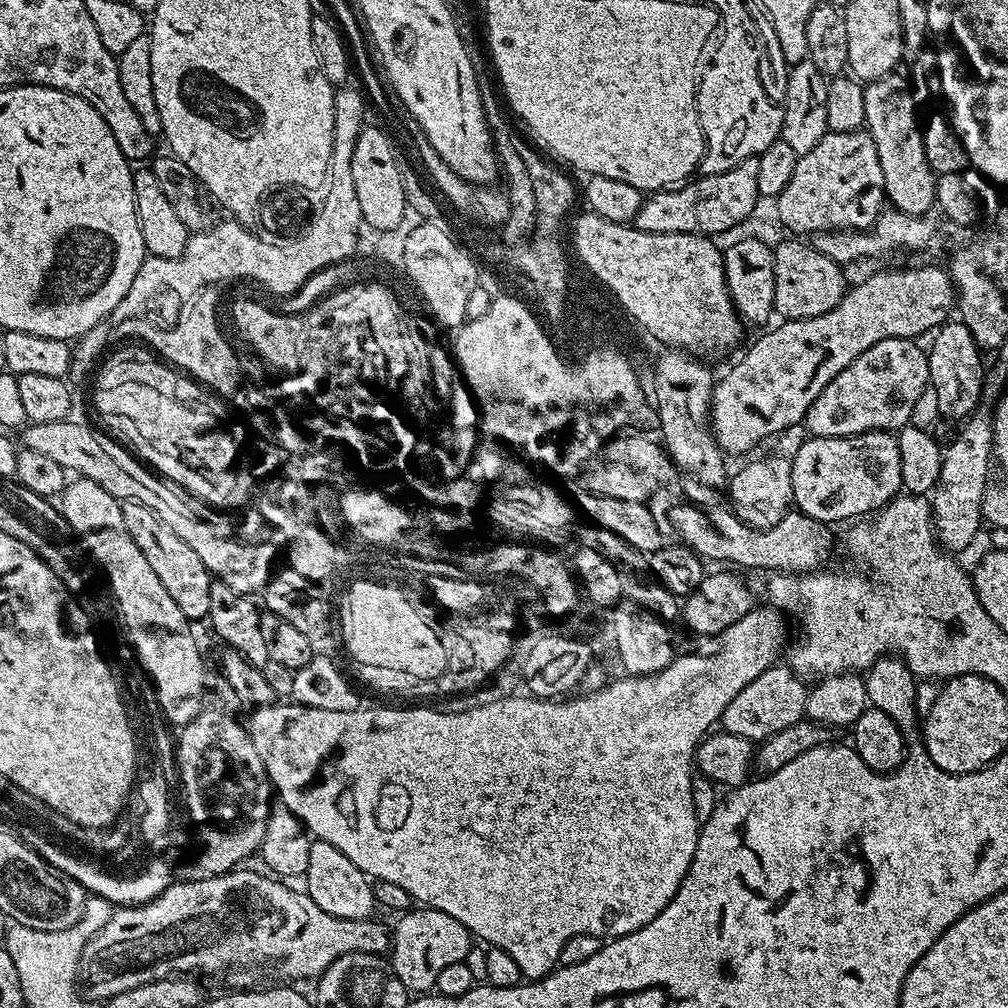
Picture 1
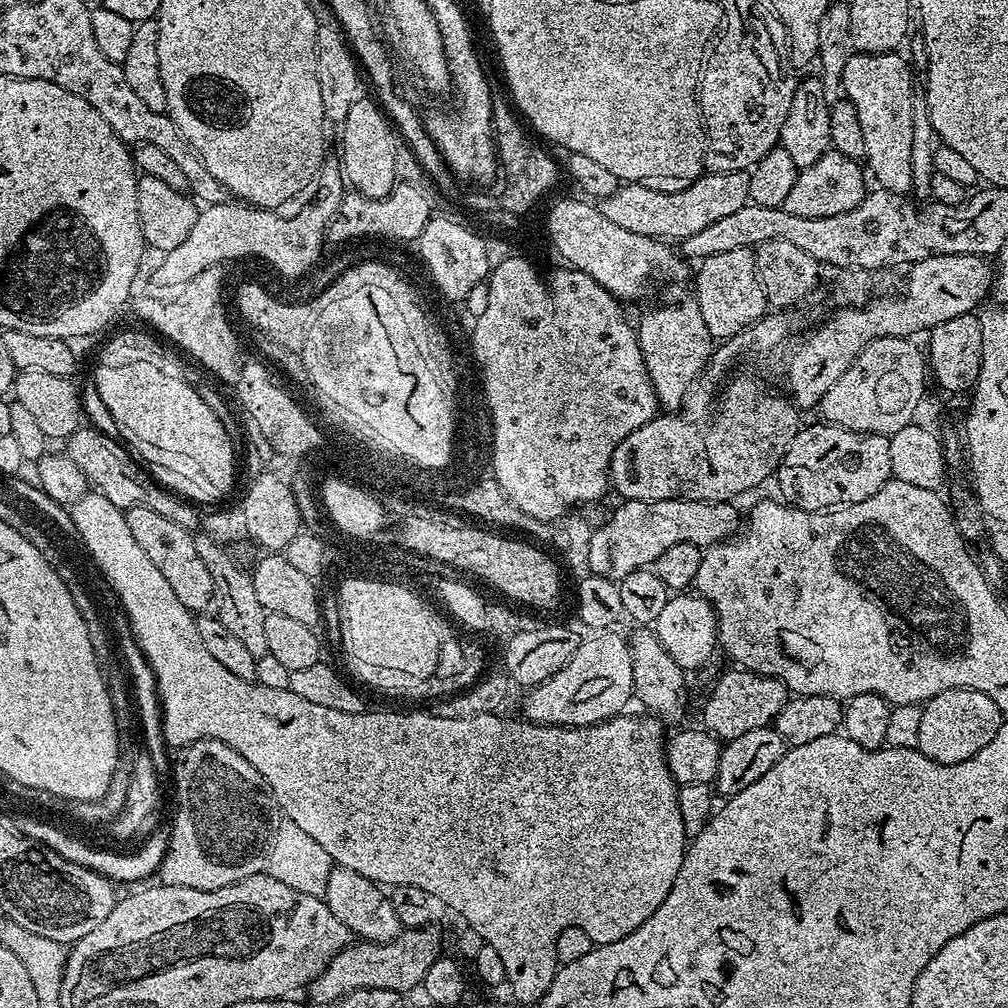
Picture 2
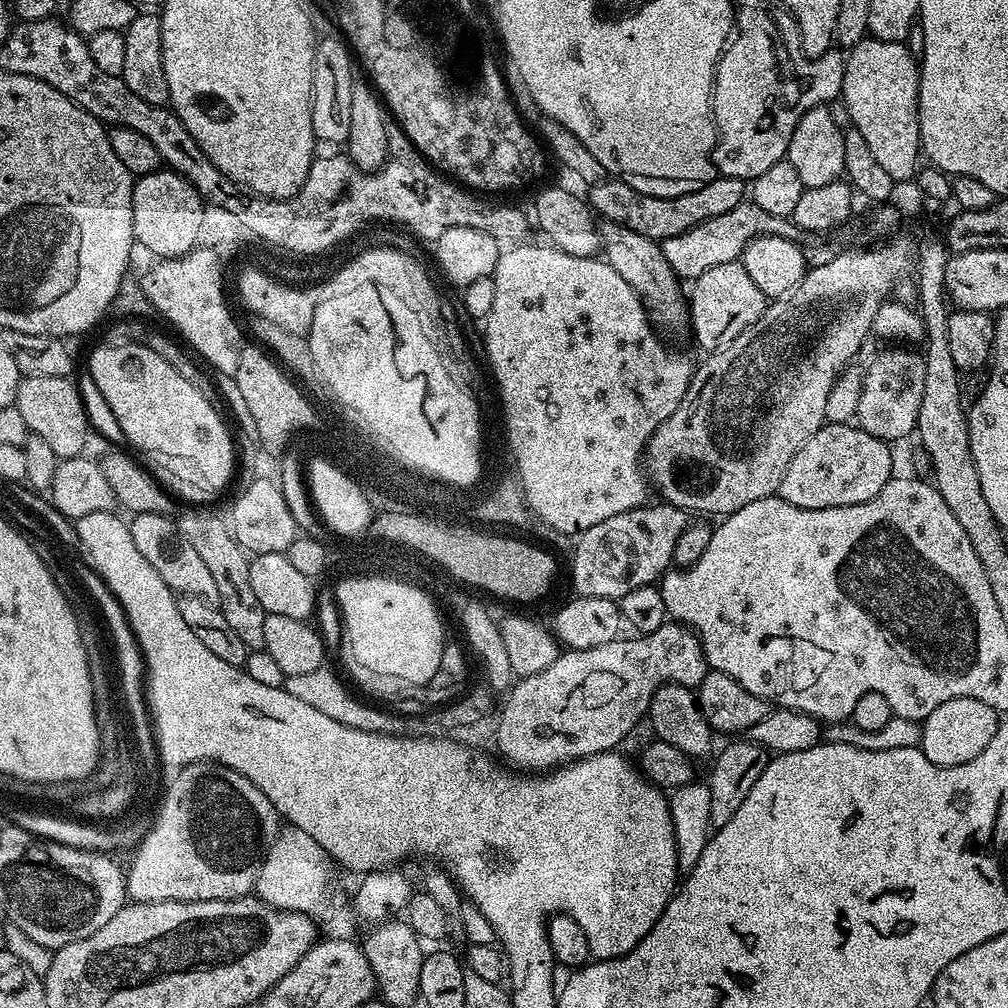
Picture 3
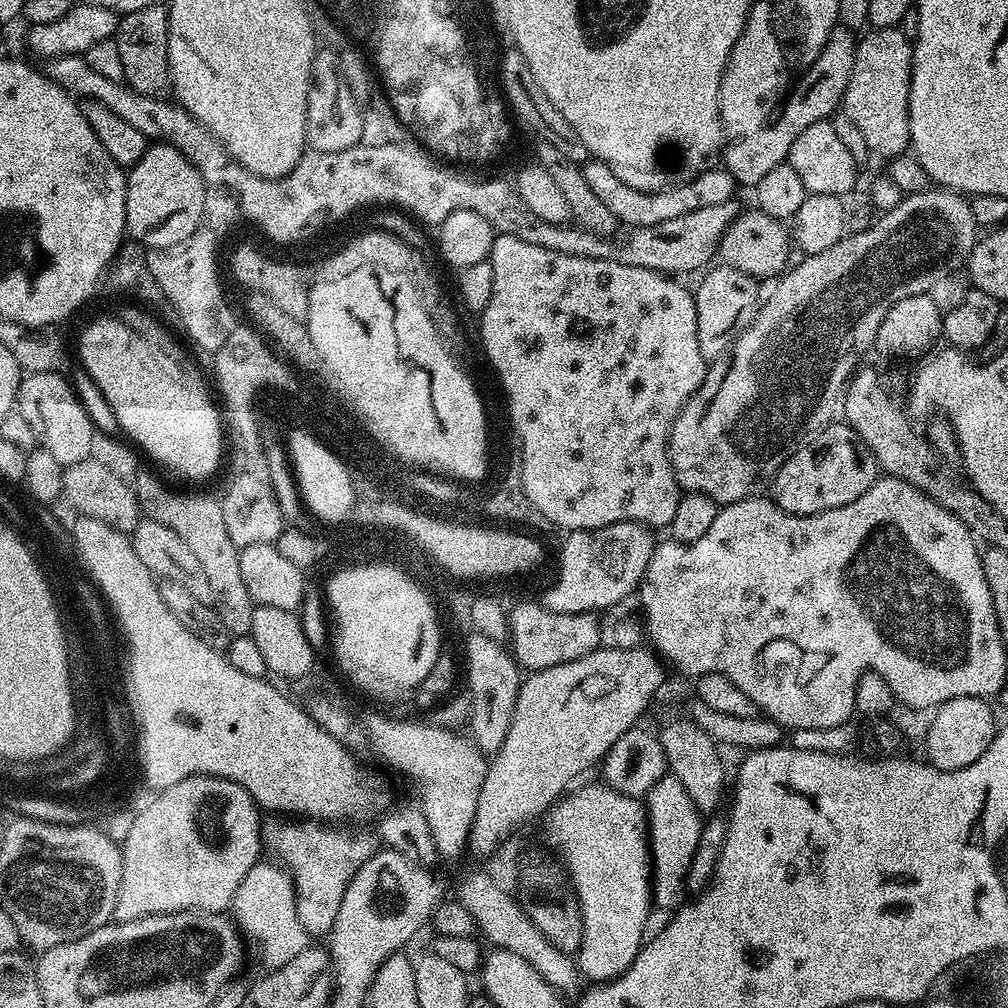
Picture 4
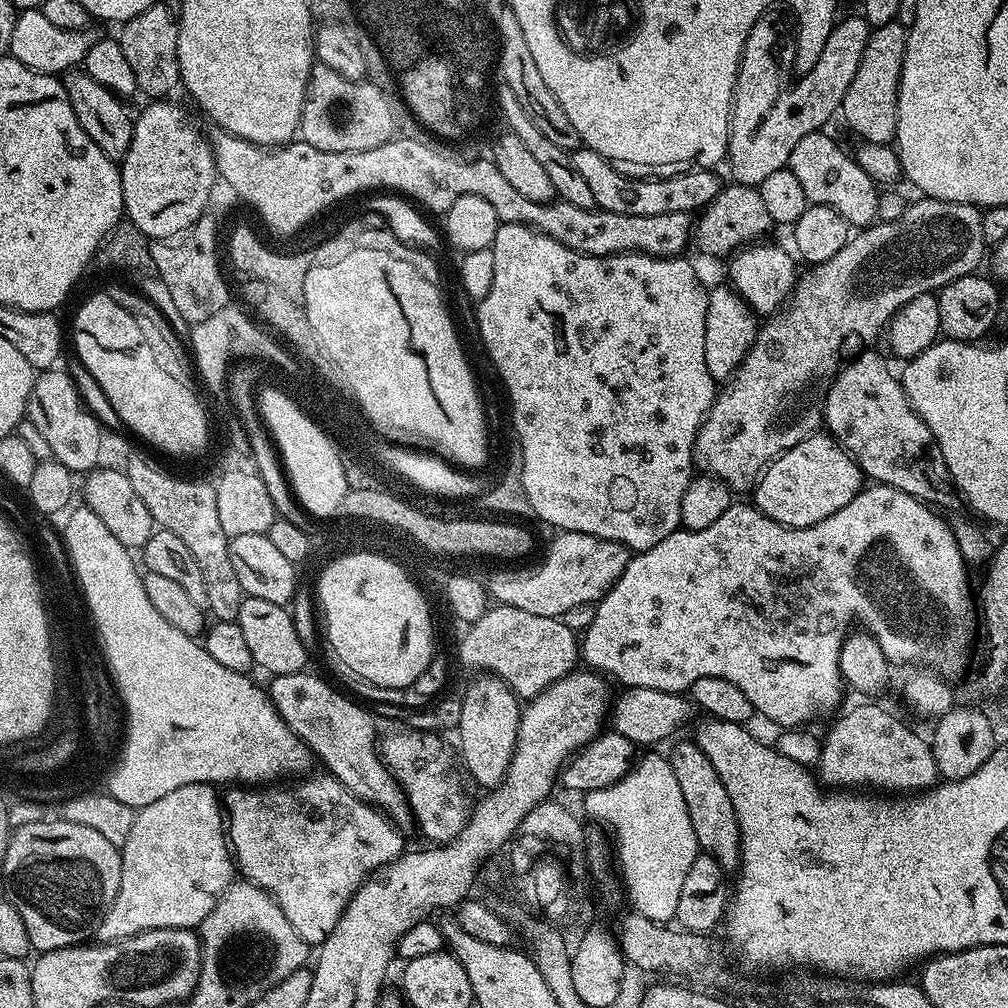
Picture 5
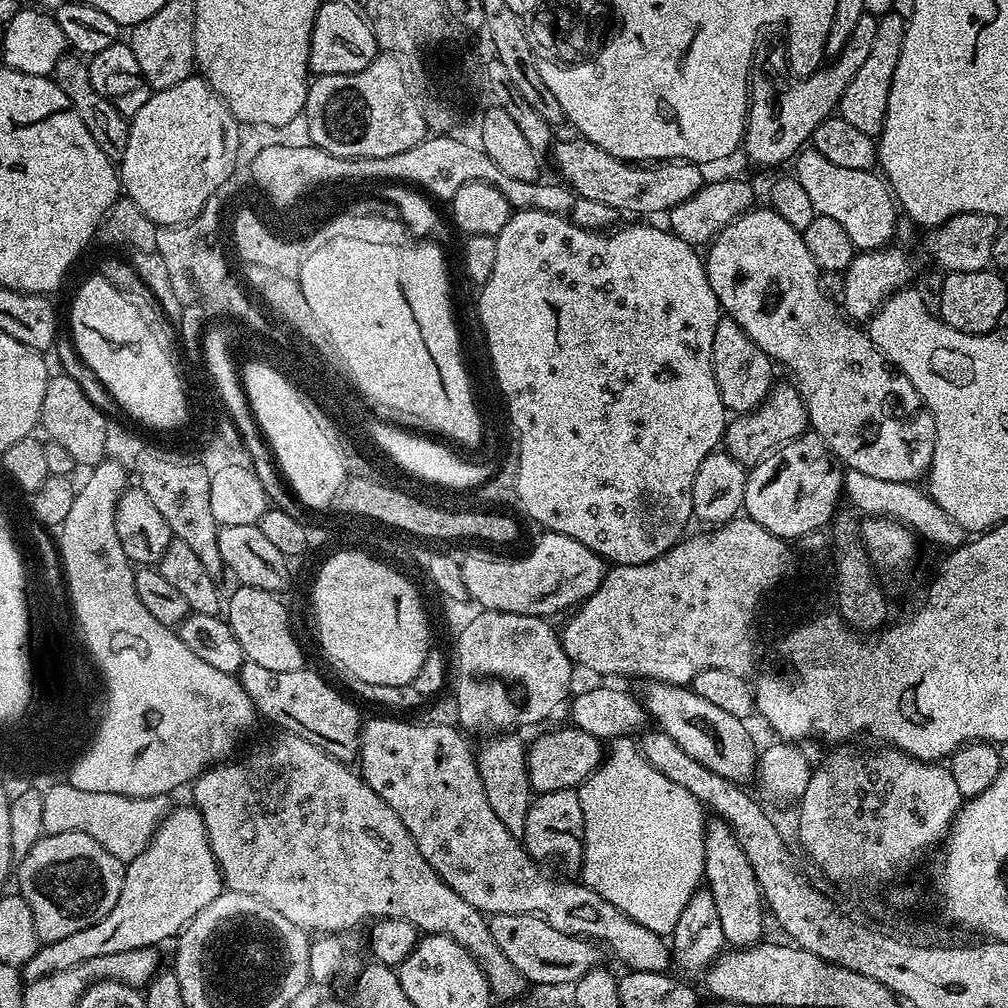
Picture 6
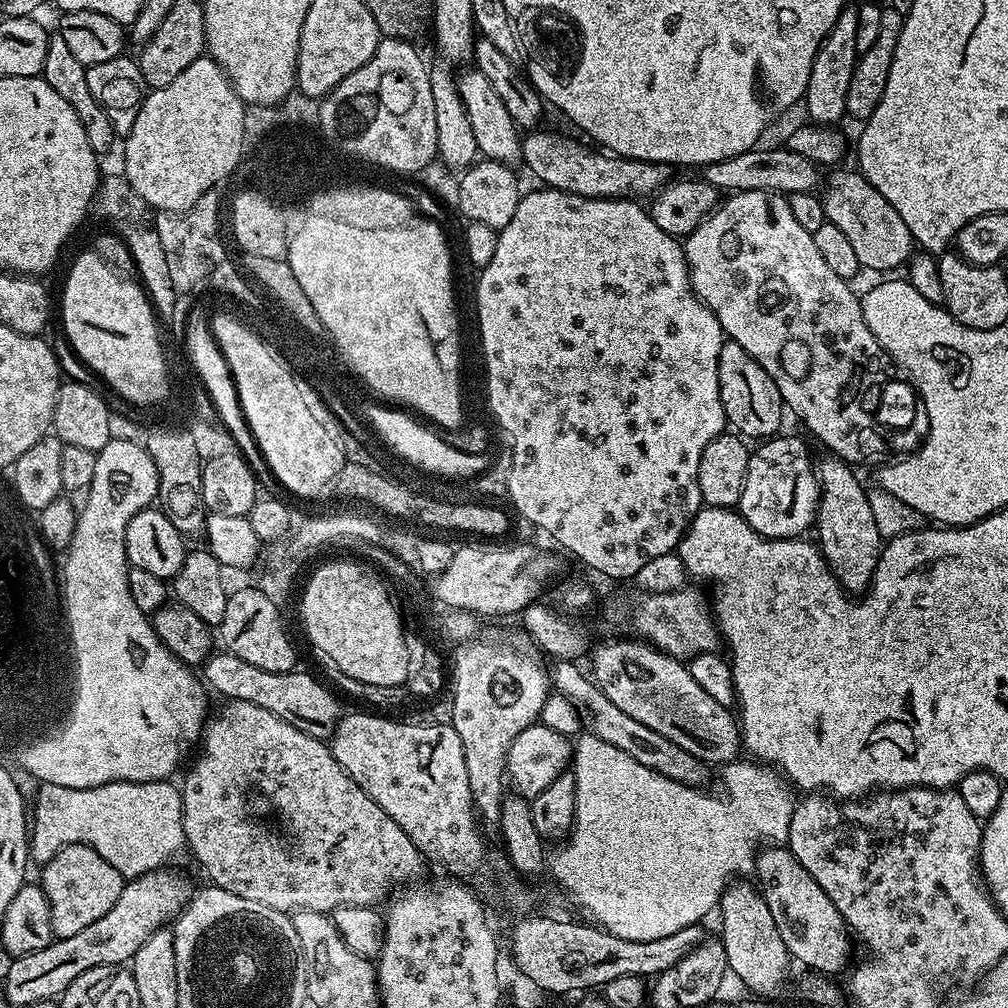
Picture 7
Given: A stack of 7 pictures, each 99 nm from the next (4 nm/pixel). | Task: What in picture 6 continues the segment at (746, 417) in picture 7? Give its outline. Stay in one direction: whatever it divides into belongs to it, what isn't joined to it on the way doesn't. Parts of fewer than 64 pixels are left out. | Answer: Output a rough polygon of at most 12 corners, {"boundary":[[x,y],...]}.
{"boundary":[[738,322],[714,330],[712,369],[729,413],[754,412],[774,361]]}

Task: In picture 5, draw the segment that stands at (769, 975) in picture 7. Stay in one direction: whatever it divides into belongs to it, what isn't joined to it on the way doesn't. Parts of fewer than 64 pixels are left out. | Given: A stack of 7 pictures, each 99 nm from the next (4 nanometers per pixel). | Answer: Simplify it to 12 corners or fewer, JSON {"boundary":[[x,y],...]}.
{"boundary":[[691,739],[667,753],[699,851],[740,867],[740,823]]}

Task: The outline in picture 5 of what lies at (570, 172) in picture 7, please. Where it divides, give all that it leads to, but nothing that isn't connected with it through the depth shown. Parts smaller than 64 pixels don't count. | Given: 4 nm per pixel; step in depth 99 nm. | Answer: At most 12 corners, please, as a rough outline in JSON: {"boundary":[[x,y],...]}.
{"boundary":[[583,146],[570,159],[596,207],[696,214],[722,187],[693,167],[635,180]]}

